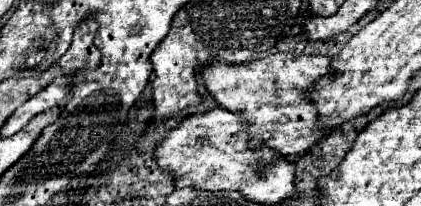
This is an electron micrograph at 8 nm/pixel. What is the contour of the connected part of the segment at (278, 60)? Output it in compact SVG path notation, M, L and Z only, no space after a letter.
M288 52L270 54L260 60L250 60L244 64L220 64L212 60L202 68L202 80L206 90L224 110L242 116L248 124L250 146L266 144L278 150L280 156L296 156L310 150L320 138L318 118L310 102L310 86L330 74L330 58L326 56L290 56Z

